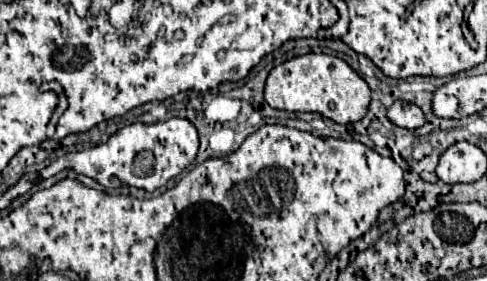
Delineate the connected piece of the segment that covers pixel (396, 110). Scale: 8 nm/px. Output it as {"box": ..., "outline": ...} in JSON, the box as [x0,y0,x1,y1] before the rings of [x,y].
{"box":[388,100,424,130],"outline":[[[396,100],[390,108],[388,108],[388,120],[400,128],[408,128],[408,130],[416,130],[420,126],[424,126],[424,114],[416,104],[410,102],[402,102]]]}

